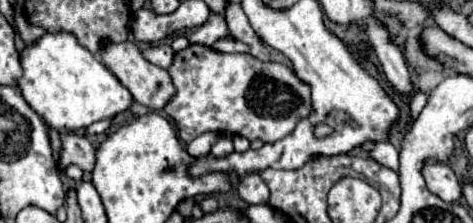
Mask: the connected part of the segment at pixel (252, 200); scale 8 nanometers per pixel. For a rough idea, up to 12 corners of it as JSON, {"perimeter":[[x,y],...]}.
{"perimeter":[[259,172],[247,174],[239,196],[247,204],[267,204],[269,188]]}

